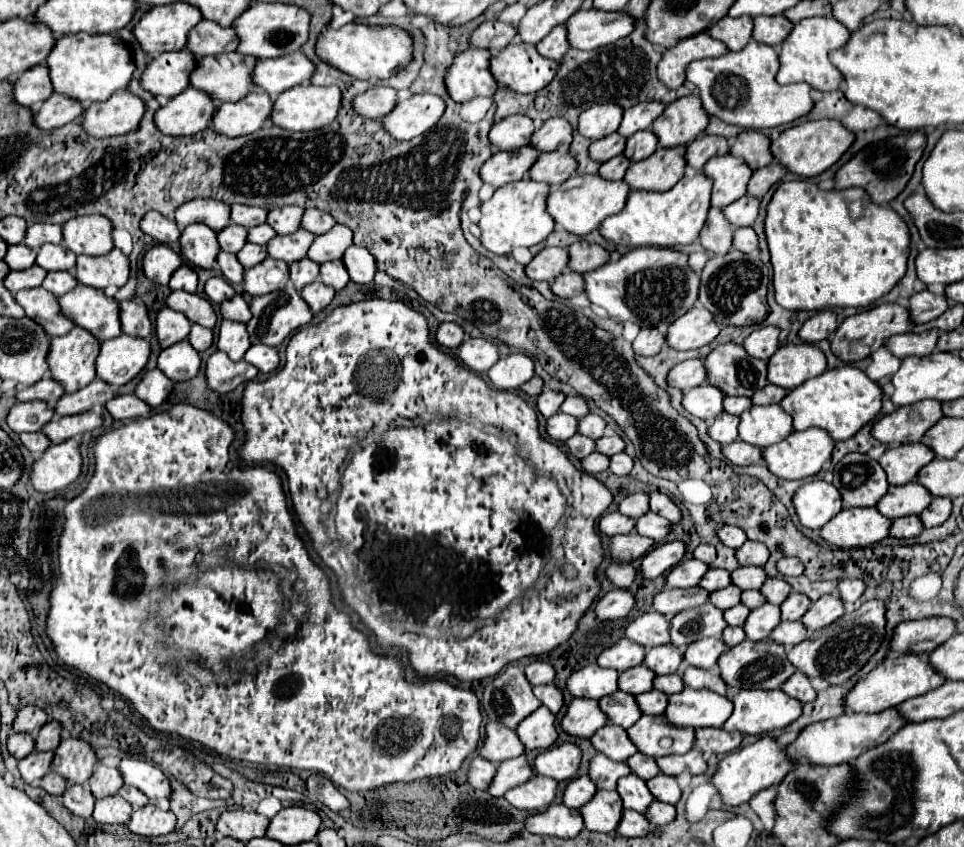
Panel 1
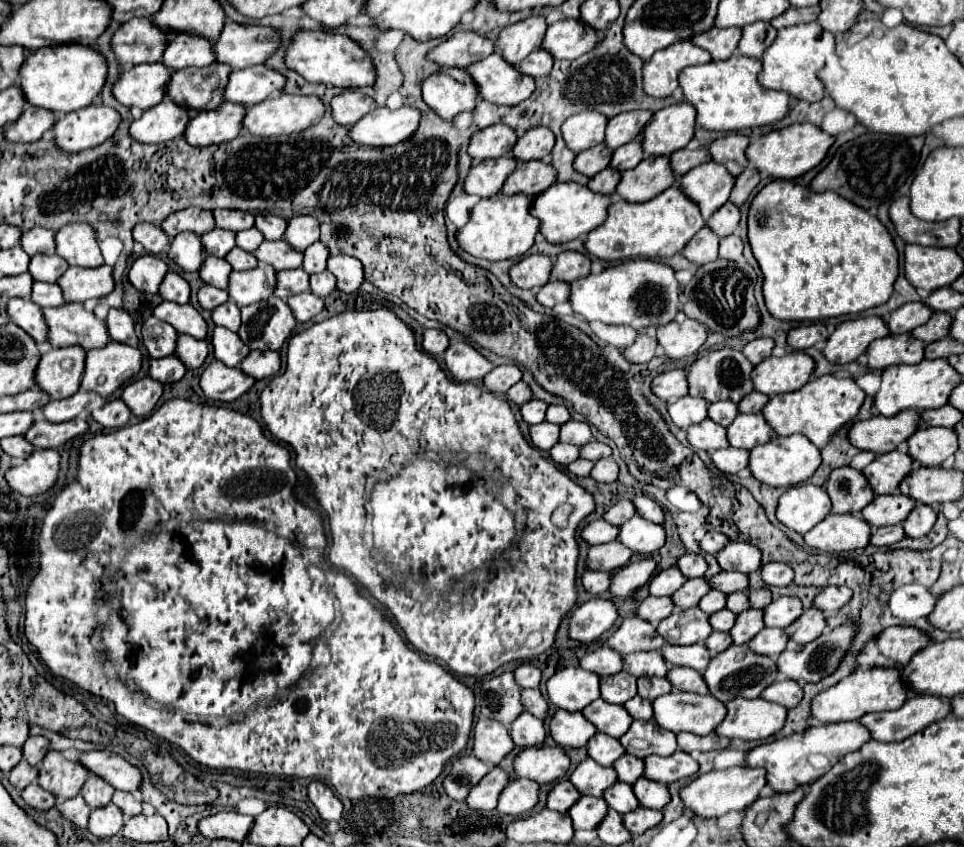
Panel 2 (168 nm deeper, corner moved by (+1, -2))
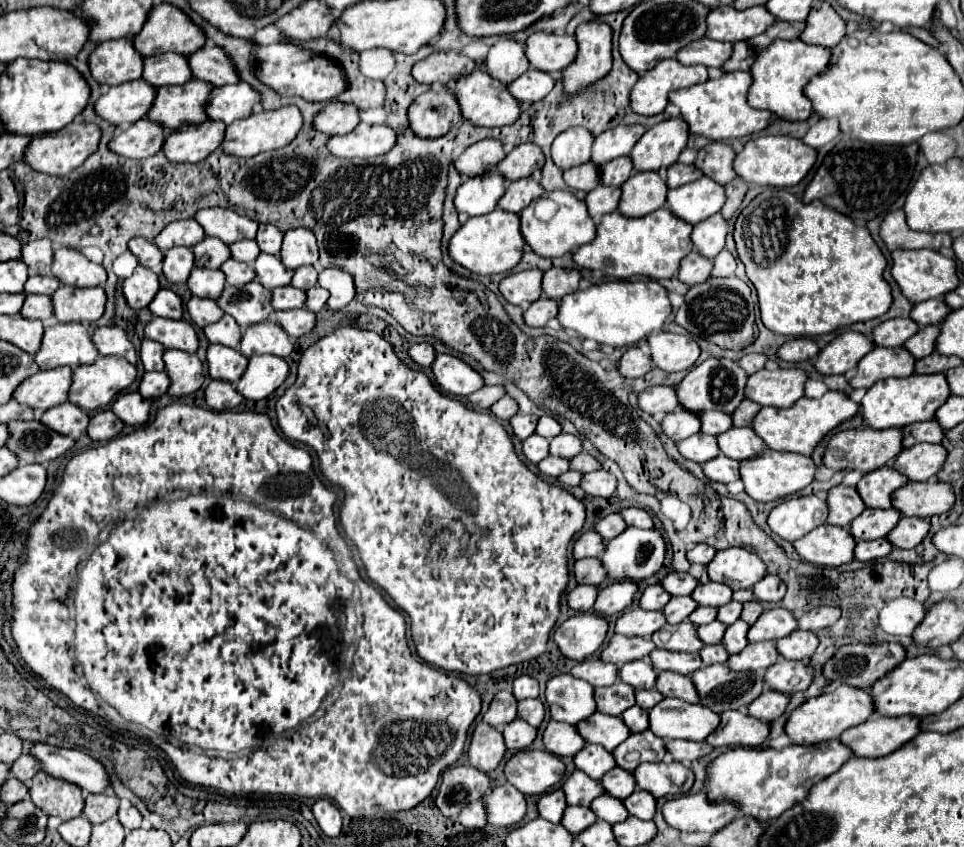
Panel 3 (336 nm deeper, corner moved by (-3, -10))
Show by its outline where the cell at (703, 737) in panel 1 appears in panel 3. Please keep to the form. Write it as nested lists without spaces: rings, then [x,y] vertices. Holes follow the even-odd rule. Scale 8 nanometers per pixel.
[[[667,740],[667,752],[673,760],[691,764],[693,760],[709,754],[713,748],[705,742],[691,742],[691,740]]]

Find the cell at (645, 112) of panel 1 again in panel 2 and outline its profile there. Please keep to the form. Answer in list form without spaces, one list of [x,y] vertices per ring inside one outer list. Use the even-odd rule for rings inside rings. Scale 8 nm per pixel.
[[[625,112],[619,116],[613,116],[607,122],[607,130],[605,130],[605,140],[603,144],[611,150],[619,148],[621,144],[627,144],[631,140],[637,138],[639,130],[649,122],[649,118],[653,116],[653,112]]]

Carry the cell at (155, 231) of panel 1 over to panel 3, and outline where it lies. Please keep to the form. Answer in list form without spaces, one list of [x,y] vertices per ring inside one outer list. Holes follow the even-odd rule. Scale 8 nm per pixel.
[[[133,238],[129,242],[129,250],[139,258],[141,266],[145,266],[145,268],[161,266],[163,252],[157,248],[155,242],[149,242],[147,238]]]

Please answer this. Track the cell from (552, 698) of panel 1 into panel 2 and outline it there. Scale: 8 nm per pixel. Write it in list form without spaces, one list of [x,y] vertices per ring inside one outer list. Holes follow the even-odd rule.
[[[523,690],[521,702],[523,702],[523,708],[527,712],[531,712],[533,716],[537,716],[539,720],[543,720],[547,716],[547,702],[539,690]]]

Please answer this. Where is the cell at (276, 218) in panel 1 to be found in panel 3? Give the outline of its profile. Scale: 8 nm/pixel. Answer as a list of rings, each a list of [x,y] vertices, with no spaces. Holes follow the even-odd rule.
[[[259,224],[257,244],[259,244],[261,252],[279,256],[279,252],[281,252],[281,242],[283,242],[283,232],[281,232],[279,228],[275,228],[273,224]]]

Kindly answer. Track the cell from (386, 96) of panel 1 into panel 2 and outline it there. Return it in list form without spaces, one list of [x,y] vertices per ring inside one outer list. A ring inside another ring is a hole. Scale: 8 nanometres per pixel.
[[[343,90],[341,94],[337,94],[331,100],[333,120],[343,126],[359,122],[359,118],[363,118],[367,112],[371,112],[371,108],[375,108],[373,100],[359,90]]]

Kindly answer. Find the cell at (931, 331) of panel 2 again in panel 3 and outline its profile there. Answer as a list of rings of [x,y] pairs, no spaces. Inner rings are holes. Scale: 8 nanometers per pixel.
[[[921,326],[921,330],[911,338],[907,340],[903,346],[919,360],[919,358],[925,358],[929,356],[933,350],[935,350],[935,340],[939,336],[941,328],[939,326]]]

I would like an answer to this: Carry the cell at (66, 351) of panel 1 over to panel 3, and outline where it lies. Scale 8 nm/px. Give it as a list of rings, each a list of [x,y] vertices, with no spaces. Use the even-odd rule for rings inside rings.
[[[59,366],[51,370],[41,370],[31,378],[23,380],[15,390],[13,398],[17,398],[17,402],[23,406],[31,406],[33,410],[45,412],[53,406],[67,402],[69,388],[71,388],[71,368]]]

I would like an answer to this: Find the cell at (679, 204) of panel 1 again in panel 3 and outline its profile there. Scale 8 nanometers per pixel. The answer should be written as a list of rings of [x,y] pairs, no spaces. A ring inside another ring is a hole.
[[[659,208],[641,218],[625,218],[619,212],[605,214],[597,226],[597,236],[593,242],[583,244],[573,254],[577,268],[599,270],[603,276],[629,280],[633,276],[647,276],[653,280],[663,280],[677,276],[679,262],[691,250],[691,232],[693,226],[669,212],[667,208]]]

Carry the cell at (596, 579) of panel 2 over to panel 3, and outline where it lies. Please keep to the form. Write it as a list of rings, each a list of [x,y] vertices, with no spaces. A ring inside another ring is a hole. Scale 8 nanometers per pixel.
[[[579,584],[575,590],[569,592],[569,596],[567,596],[567,604],[569,604],[573,610],[589,612],[589,610],[593,610],[597,592],[599,592],[599,588],[595,588],[595,586]]]

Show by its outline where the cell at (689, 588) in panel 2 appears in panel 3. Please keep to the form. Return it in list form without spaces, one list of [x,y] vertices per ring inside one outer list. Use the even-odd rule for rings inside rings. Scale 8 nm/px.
[[[677,596],[677,598],[669,600],[669,604],[663,608],[663,614],[669,624],[679,624],[685,618],[689,618],[689,614],[695,608],[697,608],[697,604],[695,604],[695,600],[691,600],[691,596]]]

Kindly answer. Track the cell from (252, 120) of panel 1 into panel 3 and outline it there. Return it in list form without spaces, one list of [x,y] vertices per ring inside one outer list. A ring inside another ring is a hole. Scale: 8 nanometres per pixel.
[[[207,120],[203,124],[185,124],[171,132],[163,144],[163,152],[171,162],[199,162],[223,142],[227,124]]]

